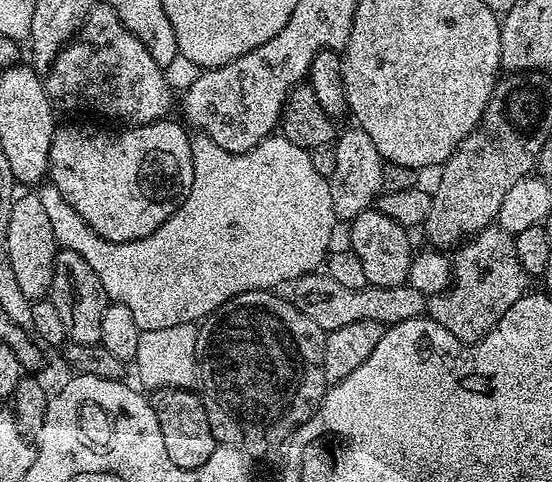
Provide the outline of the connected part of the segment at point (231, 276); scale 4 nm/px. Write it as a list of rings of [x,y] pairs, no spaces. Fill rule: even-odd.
[[[199,134],[191,141],[191,154],[193,156],[193,186],[189,190],[185,202],[181,202],[179,209],[165,222],[161,222],[161,226],[157,226],[157,230],[153,230],[153,234],[133,242],[109,242],[98,236],[85,222],[85,218],[81,218],[81,214],[77,214],[77,210],[73,210],[73,206],[69,206],[69,202],[65,202],[65,198],[55,189],[54,184],[44,183],[37,192],[41,198],[41,206],[45,206],[45,215],[53,226],[56,245],[59,248],[68,248],[81,254],[81,258],[85,258],[85,262],[89,262],[89,266],[93,266],[93,274],[97,274],[97,278],[101,278],[101,286],[105,286],[108,301],[121,306],[129,306],[129,310],[133,310],[133,319],[136,320],[140,332],[164,329],[169,326],[181,326],[182,324],[194,325],[196,322],[206,320],[211,313],[225,302],[232,300],[237,294],[275,290],[278,289],[278,284],[283,284],[286,280],[294,282],[300,276],[316,271],[326,261],[329,249],[332,247],[332,245],[330,246],[331,235],[335,232],[337,221],[331,197],[331,181],[328,177],[317,174],[308,149],[293,146],[293,142],[289,142],[281,134],[272,134],[266,140],[261,141],[253,151],[233,154],[221,150],[221,146],[217,146],[217,142]]]

